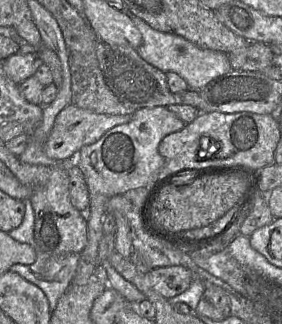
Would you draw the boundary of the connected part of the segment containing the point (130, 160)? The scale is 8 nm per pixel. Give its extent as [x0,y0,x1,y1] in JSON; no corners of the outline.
[72,106,185,285]

